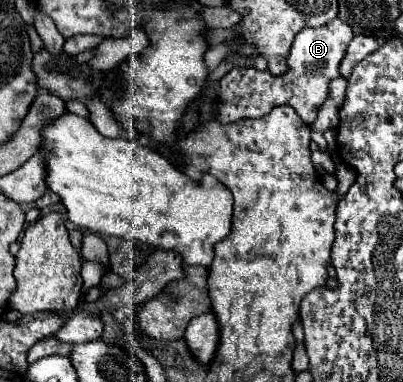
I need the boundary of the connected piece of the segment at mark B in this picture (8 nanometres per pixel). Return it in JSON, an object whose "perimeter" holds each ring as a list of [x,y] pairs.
{"perimeter":[[[339,17],[321,27],[301,29],[293,41],[293,47],[287,55],[285,75],[273,75],[271,71],[255,71],[253,67],[233,67],[223,79],[217,97],[217,119],[221,123],[233,123],[243,117],[263,117],[273,107],[291,105],[297,115],[311,125],[317,119],[321,105],[329,97],[329,83],[337,77],[341,59],[349,41],[355,37],[353,29]]]}

